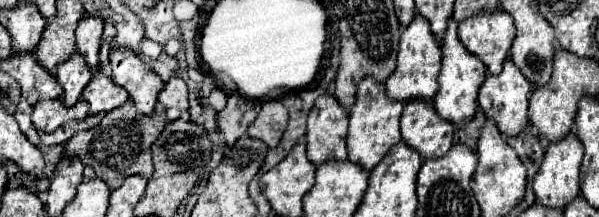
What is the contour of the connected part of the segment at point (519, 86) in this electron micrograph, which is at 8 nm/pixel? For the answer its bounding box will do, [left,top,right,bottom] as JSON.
[478,58,530,136]

